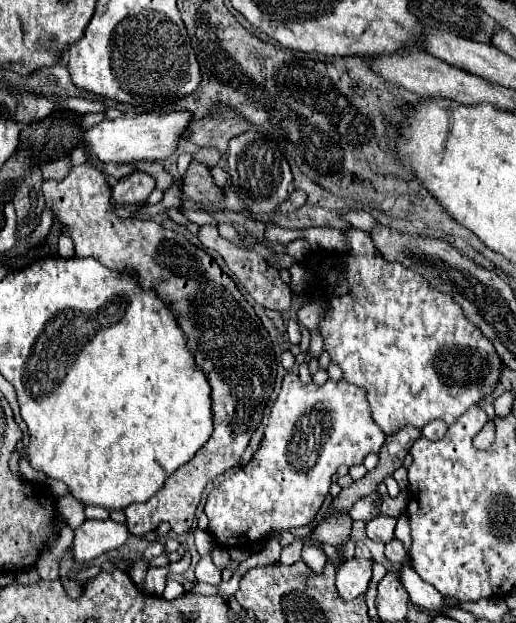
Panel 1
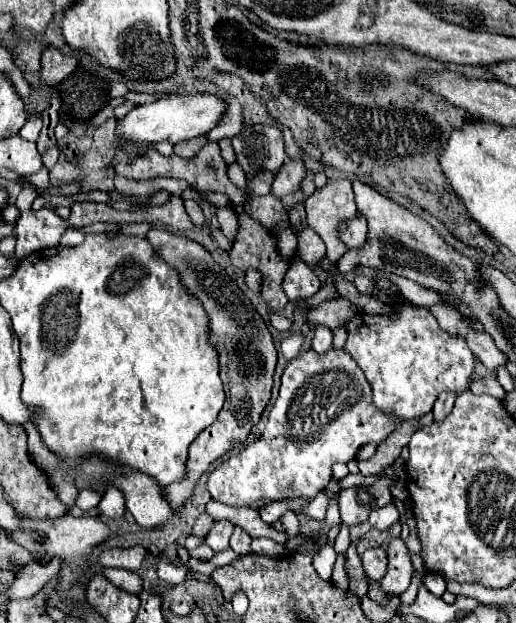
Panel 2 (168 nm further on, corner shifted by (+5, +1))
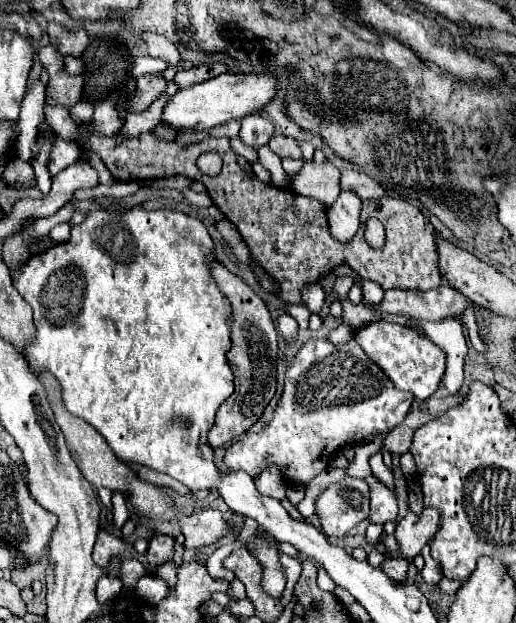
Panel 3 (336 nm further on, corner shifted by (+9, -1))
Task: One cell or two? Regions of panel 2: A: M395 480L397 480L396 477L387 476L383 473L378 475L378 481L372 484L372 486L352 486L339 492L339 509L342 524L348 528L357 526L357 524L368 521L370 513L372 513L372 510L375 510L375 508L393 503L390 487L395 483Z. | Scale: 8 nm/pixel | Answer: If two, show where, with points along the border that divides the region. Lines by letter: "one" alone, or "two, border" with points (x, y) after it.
A: one

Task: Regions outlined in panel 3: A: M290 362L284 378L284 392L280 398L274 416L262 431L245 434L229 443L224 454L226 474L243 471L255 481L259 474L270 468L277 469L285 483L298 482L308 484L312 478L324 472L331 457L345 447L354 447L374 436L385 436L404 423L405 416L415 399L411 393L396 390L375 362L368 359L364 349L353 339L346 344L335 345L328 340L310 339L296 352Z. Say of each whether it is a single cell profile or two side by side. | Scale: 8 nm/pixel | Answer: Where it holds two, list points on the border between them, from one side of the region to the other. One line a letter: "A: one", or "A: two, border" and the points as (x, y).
A: one

